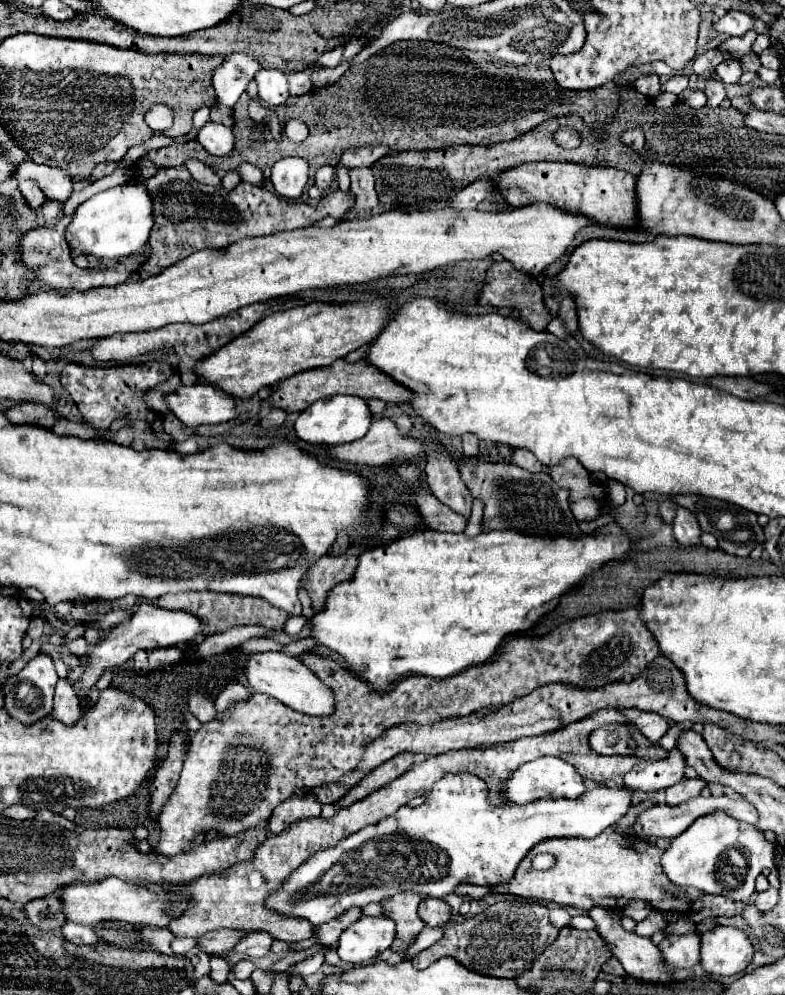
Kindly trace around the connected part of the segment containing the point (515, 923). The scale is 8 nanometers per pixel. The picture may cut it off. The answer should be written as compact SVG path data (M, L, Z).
M505 900L497 902L483 912L463 920L449 922L443 926L443 938L431 948L413 958L417 970L425 970L435 960L451 956L461 962L467 970L473 970L483 976L495 978L515 978L521 972L529 970L533 960L557 938L557 928L549 922L549 908L533 904L529 900Z

